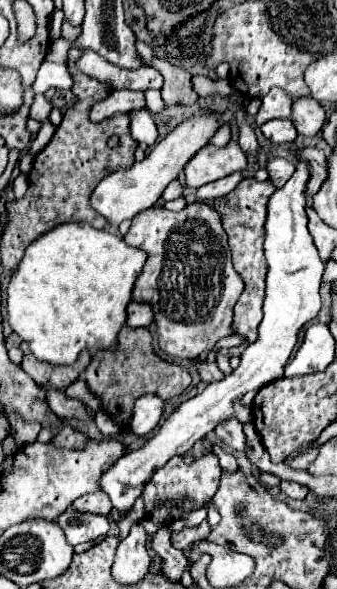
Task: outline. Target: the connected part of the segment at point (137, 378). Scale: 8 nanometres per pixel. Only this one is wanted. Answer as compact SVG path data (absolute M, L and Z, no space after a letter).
M123 327L119 331L119 343L113 351L97 351L85 369L85 381L89 389L101 399L103 411L107 411L125 431L133 415L133 405L141 395L155 393L161 399L173 399L191 385L191 375L185 367L159 359L151 349L151 335L147 329Z

